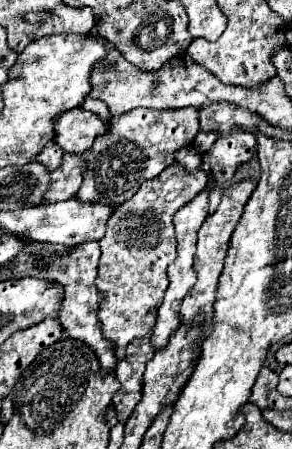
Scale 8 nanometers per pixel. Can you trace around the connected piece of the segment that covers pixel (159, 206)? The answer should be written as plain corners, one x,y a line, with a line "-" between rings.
173,162
157,178
145,180
141,188
115,208
109,218
107,232
99,240
99,276
97,290
103,294
99,308
101,330
107,340
117,344
117,358
125,356
125,348
135,338
147,336
155,324
157,308
161,306
167,280
167,268
177,258
177,240
173,228
173,214
193,200
207,186
207,172
197,168
195,172
185,170
183,164

